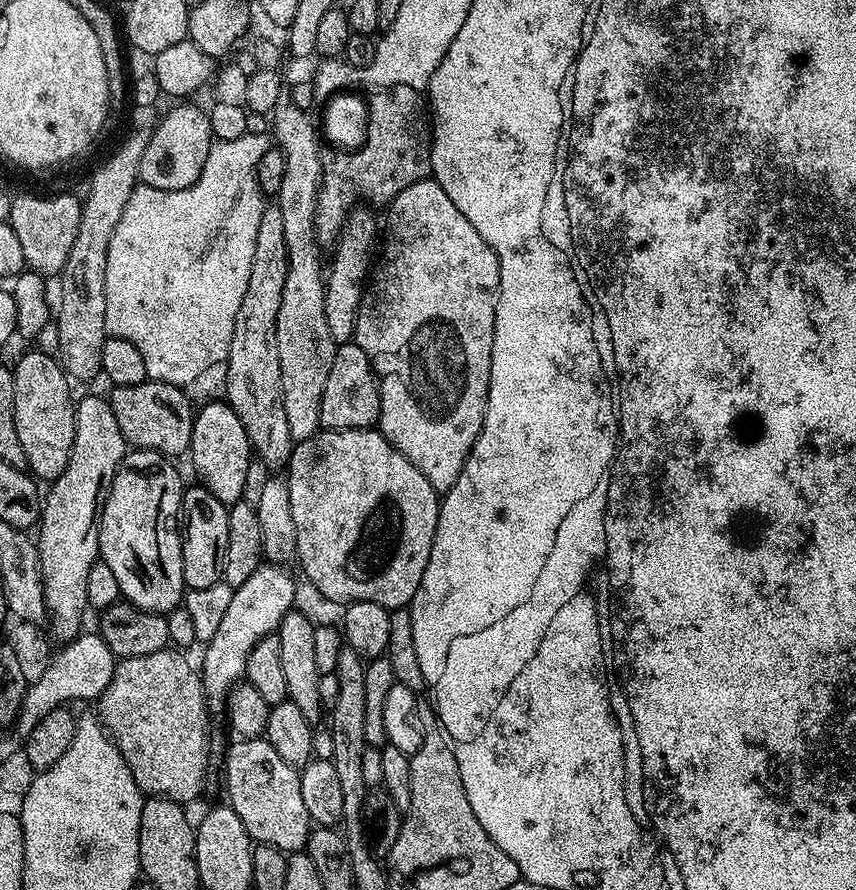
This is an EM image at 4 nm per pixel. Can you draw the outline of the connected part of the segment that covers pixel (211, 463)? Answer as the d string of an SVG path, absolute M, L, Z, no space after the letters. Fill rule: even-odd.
M223 399L212 400L209 404L202 405L201 408L199 405L198 411L193 415L191 456L192 464L196 467L197 474L200 475L199 483L206 490L210 490L210 494L214 494L214 498L218 498L229 506L243 500L246 470L253 459L254 449L251 442L248 441L246 426L242 426L242 418L238 418L238 414L234 414L234 410Z

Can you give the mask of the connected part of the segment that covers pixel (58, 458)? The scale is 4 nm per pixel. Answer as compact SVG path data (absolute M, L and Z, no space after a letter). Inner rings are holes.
M28 352L14 364L14 426L18 430L18 442L22 442L22 450L26 450L27 471L40 482L57 480L63 474L74 446L76 404L74 396L72 400L68 393L70 377L64 371L61 361L53 356L47 356L44 352Z

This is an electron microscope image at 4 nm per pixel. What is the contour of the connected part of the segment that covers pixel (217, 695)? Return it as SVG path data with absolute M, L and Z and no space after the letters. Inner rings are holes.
M261 562L258 570L232 590L230 606L218 626L218 634L207 641L204 652L204 668L202 664L202 679L207 696L209 709L223 709L226 697L237 684L244 680L246 658L250 658L250 650L264 636L270 636L279 628L282 618L293 611L296 600L296 580L288 573L287 567L271 562Z

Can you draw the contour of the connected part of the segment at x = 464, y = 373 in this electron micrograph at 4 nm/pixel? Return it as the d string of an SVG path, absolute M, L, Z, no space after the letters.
M434 178L414 182L414 186L406 186L398 195L393 196L387 205L388 225L383 225L382 232L388 237L384 240L384 257L380 260L380 269L375 269L366 291L360 298L360 309L356 312L356 331L354 343L362 350L366 350L366 358L370 358L372 369L376 371L380 379L380 418L378 430L391 442L394 450L398 450L434 486L437 494L443 494L451 490L454 482L458 482L458 474L464 469L464 459L470 454L470 450L476 445L478 434L484 428L484 415L488 409L488 387L490 386L490 366L492 365L492 351L494 350L494 322L496 321L496 294L500 291L500 263L496 252L466 222L466 214L450 202L446 190Z

